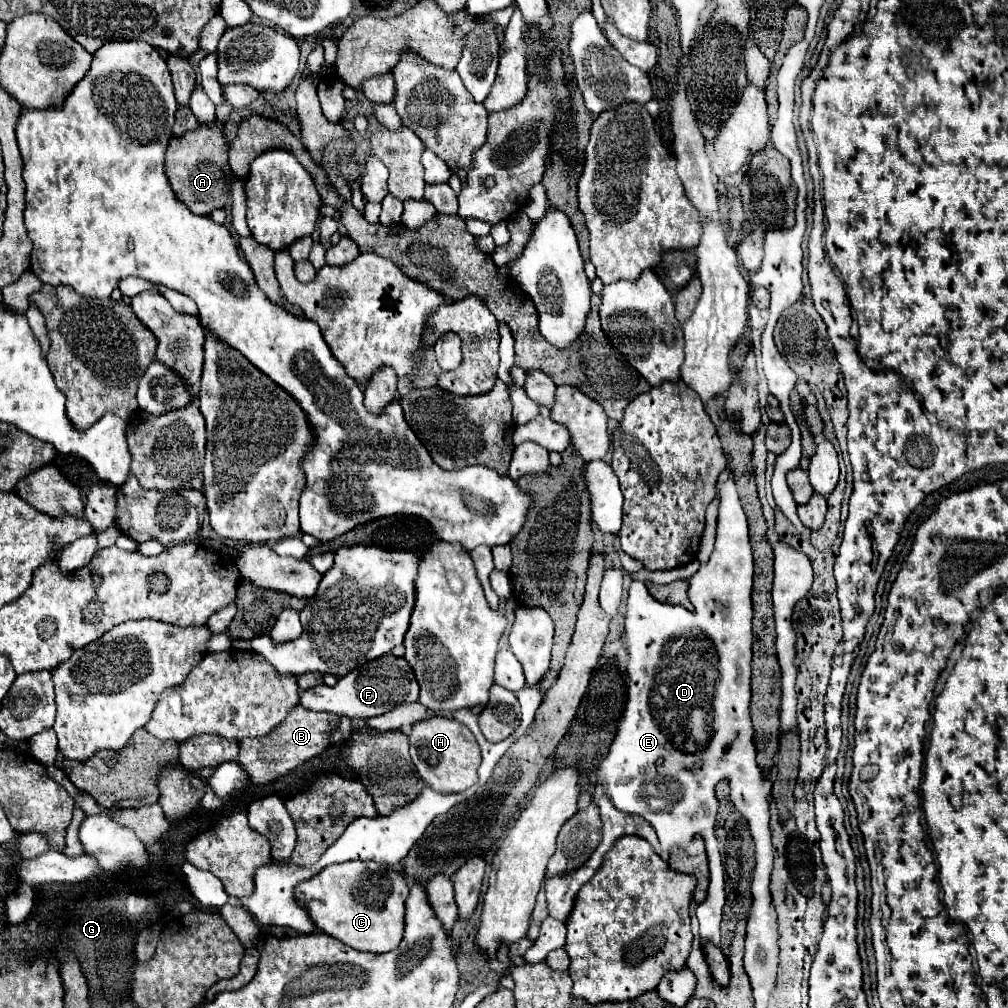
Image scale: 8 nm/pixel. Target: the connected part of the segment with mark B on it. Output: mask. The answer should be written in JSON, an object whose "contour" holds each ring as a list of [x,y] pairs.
{"contour":[[[304,706],[292,708],[292,712],[286,716],[286,720],[276,726],[268,736],[262,738],[244,738],[240,740],[240,754],[238,754],[238,764],[248,772],[250,780],[254,784],[268,784],[296,766],[300,766],[304,760],[310,760],[312,756],[318,756],[330,746],[332,732],[338,728],[340,716],[330,714],[330,712],[314,712]]]}

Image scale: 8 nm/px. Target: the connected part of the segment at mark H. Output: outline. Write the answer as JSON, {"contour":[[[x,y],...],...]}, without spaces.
{"contour":[[[432,716],[412,726],[410,756],[420,778],[438,792],[464,792],[478,780],[480,748],[474,734],[458,720],[446,716]]]}

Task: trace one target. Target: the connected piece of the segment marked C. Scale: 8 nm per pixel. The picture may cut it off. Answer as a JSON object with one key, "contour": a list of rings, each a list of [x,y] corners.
{"contour":[[[346,862],[324,868],[312,880],[296,886],[296,898],[310,910],[318,928],[364,952],[396,950],[404,936],[404,912],[408,882],[398,866],[386,868],[374,862]]]}

